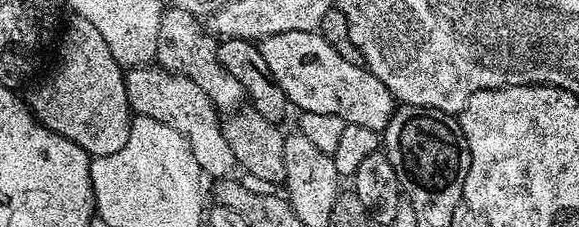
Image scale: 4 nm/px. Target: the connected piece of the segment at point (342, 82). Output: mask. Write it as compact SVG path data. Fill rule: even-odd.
M280 31L280 35L263 37L258 50L293 108L295 105L302 113L336 115L347 125L385 130L396 108L388 87L369 69L348 63L322 38L321 32Z

